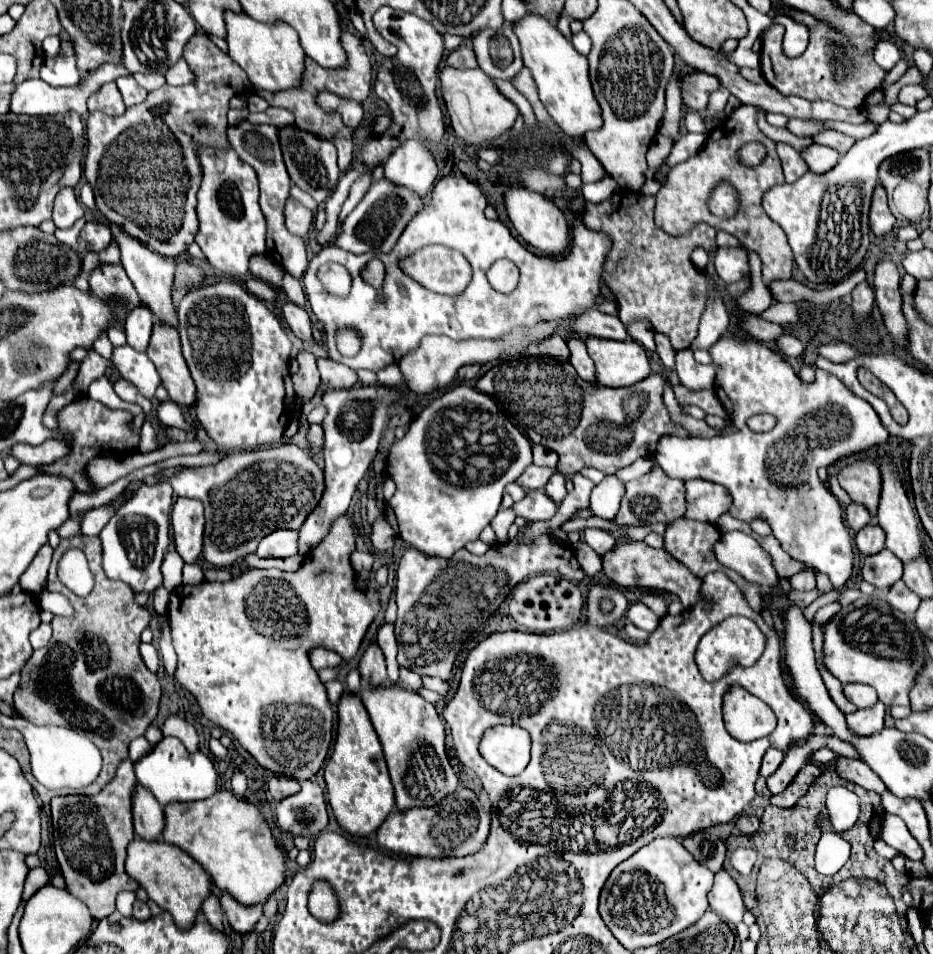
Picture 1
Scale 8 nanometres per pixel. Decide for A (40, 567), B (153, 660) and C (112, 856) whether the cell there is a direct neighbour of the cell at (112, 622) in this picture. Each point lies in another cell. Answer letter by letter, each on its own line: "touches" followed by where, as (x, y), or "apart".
A: touches (48, 569)
B: touches (143, 660)
C: touches (113, 776)

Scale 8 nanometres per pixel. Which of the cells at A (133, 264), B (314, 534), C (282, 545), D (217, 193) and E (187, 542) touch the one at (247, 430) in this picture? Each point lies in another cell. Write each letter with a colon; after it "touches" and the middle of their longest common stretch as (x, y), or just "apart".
A: touches (177, 317)
B: apart
C: apart
D: touches (232, 278)
E: apart

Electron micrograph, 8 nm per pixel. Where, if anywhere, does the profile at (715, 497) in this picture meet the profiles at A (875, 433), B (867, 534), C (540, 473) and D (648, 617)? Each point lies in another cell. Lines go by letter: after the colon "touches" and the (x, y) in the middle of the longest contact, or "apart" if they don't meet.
A: touches (715, 483)
B: apart
C: apart
D: apart

